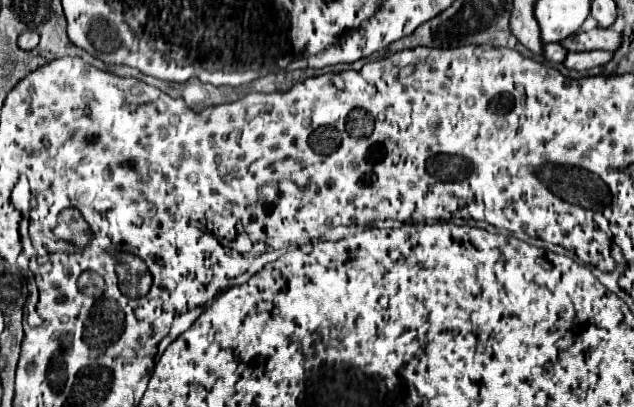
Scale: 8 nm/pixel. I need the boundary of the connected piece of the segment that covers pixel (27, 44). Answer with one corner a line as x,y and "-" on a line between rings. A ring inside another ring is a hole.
26,30
20,38
18,38
18,46
22,50
32,50
38,46
38,40
40,40
40,34
36,30

